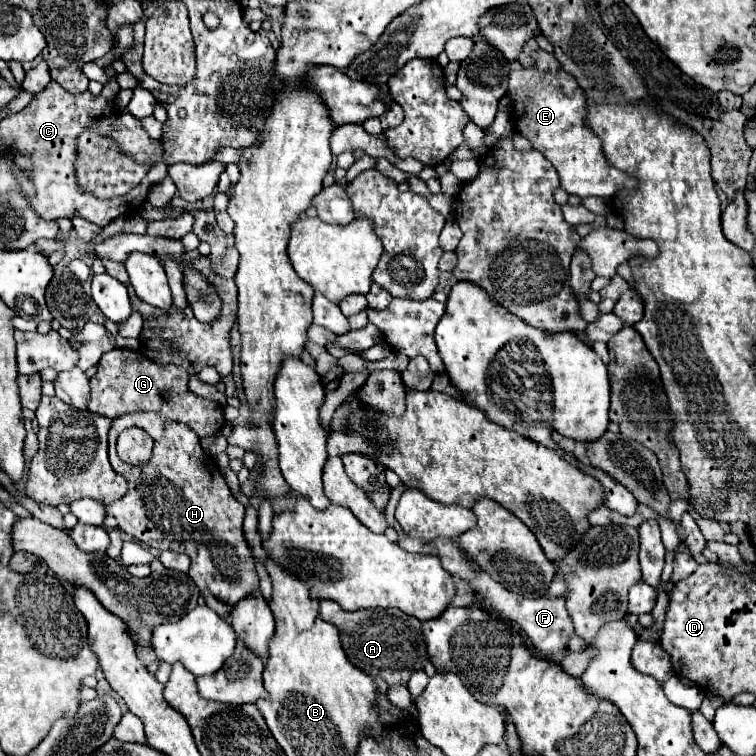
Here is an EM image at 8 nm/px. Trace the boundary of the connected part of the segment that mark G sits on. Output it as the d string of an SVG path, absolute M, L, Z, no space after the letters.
M114 348L100 358L96 376L90 380L92 396L88 410L108 418L120 418L134 412L156 412L164 420L174 420L190 426L200 438L218 434L226 424L222 406L214 400L196 396L188 388L188 374L180 366L160 366L140 350Z

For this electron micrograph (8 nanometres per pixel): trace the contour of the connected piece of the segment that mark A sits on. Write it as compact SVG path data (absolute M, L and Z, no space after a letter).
M320 600L320 618L334 624L340 630L342 648L348 660L370 676L380 676L392 684L406 684L412 670L420 670L428 660L426 644L422 636L422 622L394 608L368 608L358 612L346 612L332 600Z

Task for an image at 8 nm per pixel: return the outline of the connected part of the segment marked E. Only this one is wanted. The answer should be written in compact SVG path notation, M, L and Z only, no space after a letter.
M536 50L532 58L534 66L510 72L507 93L510 95L513 111L520 113L518 132L530 140L532 148L540 150L552 162L560 176L560 186L568 194L576 194L580 198L610 198L616 190L634 186L630 182L634 178L606 162L600 140L584 124L586 104L584 92L580 90L578 82L564 72L560 62L552 54Z

